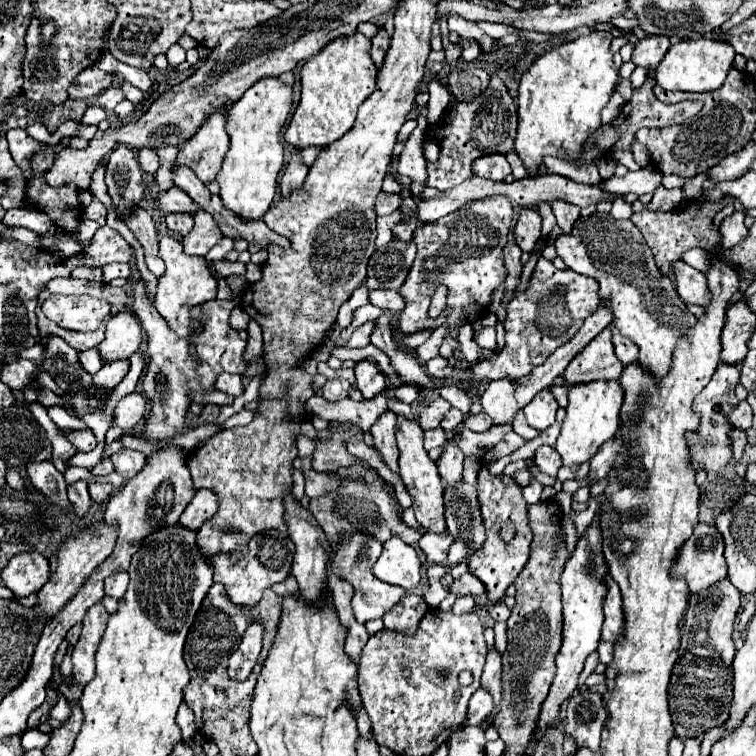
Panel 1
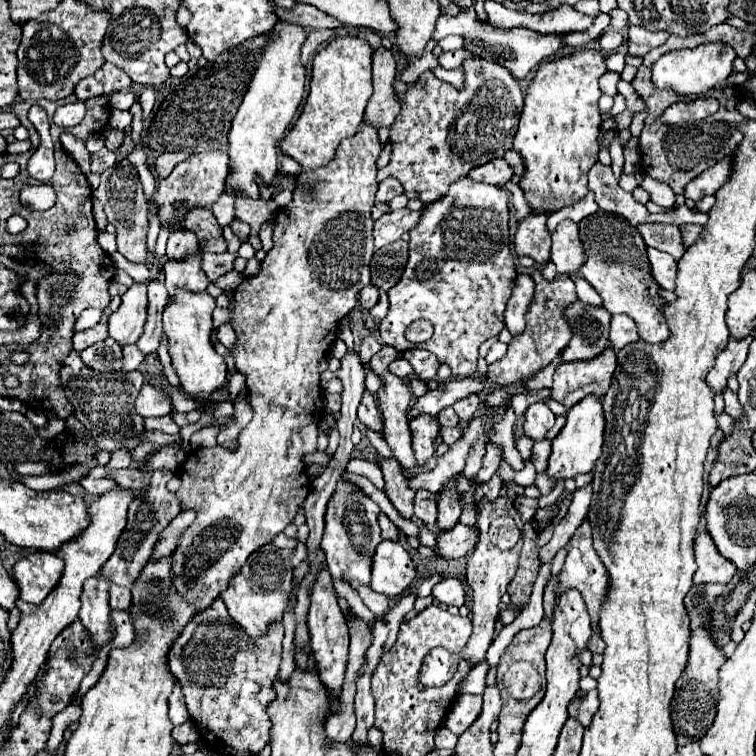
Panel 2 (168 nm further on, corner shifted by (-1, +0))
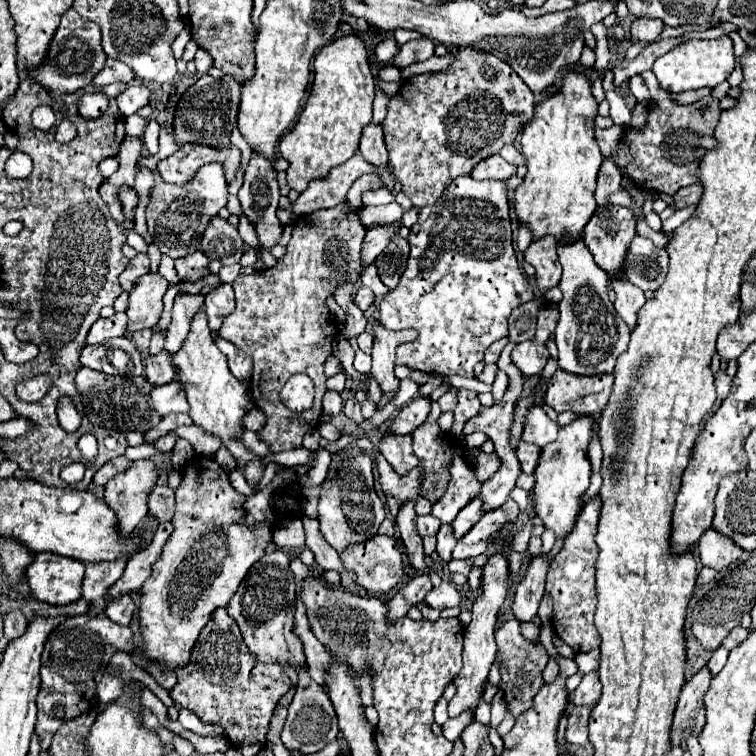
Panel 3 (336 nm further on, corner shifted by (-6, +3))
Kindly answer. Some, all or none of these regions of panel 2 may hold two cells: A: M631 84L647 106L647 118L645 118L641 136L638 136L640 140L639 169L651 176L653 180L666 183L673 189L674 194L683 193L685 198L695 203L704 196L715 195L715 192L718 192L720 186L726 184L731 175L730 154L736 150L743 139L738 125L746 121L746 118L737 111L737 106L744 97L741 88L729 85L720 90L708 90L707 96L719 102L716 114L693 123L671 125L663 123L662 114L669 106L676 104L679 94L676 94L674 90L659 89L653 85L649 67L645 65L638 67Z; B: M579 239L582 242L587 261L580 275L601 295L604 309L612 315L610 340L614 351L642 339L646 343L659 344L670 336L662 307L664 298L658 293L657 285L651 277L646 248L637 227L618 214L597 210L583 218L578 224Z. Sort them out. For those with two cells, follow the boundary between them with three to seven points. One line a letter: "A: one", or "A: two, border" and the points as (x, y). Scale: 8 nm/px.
A: two, border (729, 156), (722, 157), (707, 169), (704, 169), (683, 189), (683, 192)
B: two, border (612, 315), (624, 313), (629, 316), (634, 322), (640, 338)

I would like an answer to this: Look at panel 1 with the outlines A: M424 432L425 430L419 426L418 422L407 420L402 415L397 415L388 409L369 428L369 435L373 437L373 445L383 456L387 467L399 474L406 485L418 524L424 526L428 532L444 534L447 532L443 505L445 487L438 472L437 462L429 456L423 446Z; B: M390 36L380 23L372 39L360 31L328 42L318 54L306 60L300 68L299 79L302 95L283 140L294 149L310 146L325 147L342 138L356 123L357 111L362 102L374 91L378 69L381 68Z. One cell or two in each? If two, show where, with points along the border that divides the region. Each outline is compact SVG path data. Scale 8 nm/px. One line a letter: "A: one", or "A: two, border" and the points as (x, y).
A: two, border (397, 415), (394, 437), (398, 451), (399, 473)
B: two, border (371, 39), (370, 56), (378, 68)

